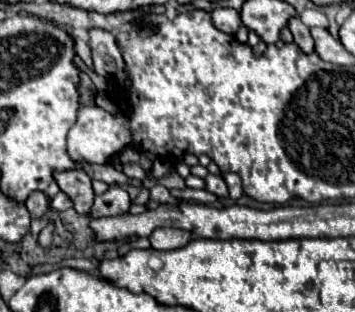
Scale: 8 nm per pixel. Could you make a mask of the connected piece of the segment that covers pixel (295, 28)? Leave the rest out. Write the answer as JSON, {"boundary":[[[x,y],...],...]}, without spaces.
{"boundary":[[[297,17],[289,19],[289,25],[287,25],[293,33],[293,39],[295,43],[305,51],[305,53],[313,53],[315,51],[315,43],[313,43],[313,37],[311,37],[311,29],[307,25],[303,25]]]}

